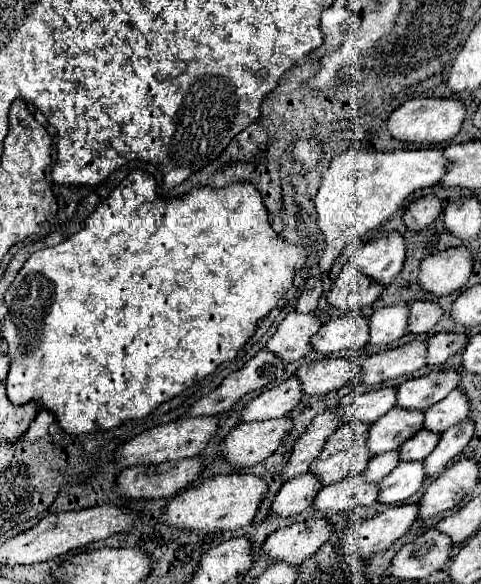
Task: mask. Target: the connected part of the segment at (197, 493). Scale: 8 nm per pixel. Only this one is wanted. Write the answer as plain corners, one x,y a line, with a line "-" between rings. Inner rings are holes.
243,472
219,474
173,498
165,510
163,520
171,522
179,530
193,530
193,532
239,530
253,522
267,490
269,490
267,482
255,474
243,474

